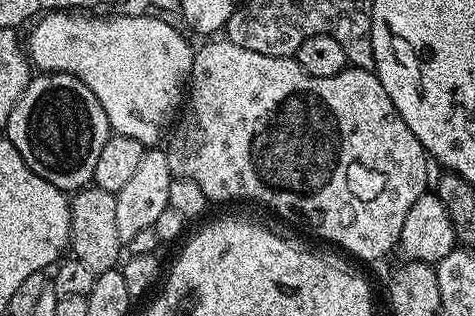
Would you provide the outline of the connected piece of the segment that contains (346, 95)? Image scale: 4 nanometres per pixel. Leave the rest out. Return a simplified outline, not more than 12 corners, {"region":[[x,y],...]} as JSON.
{"region":[[227,39],[164,146],[361,261],[431,161],[372,69]]}

